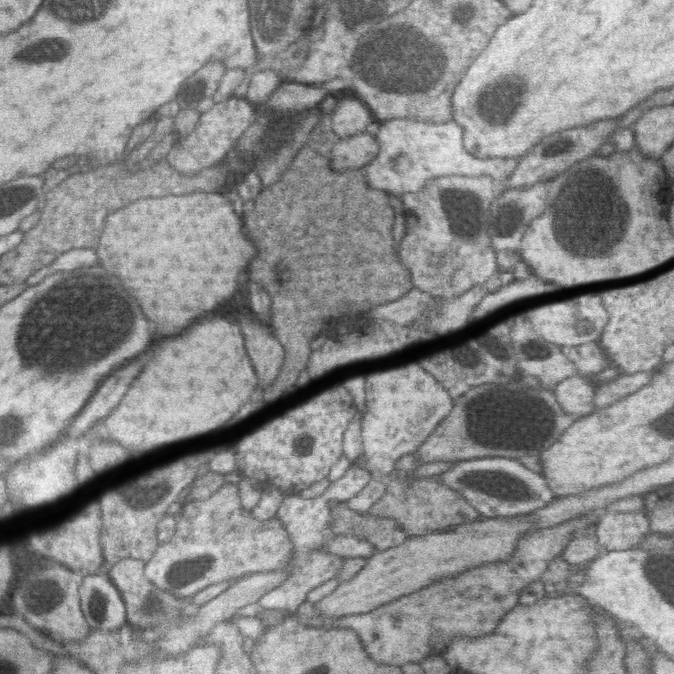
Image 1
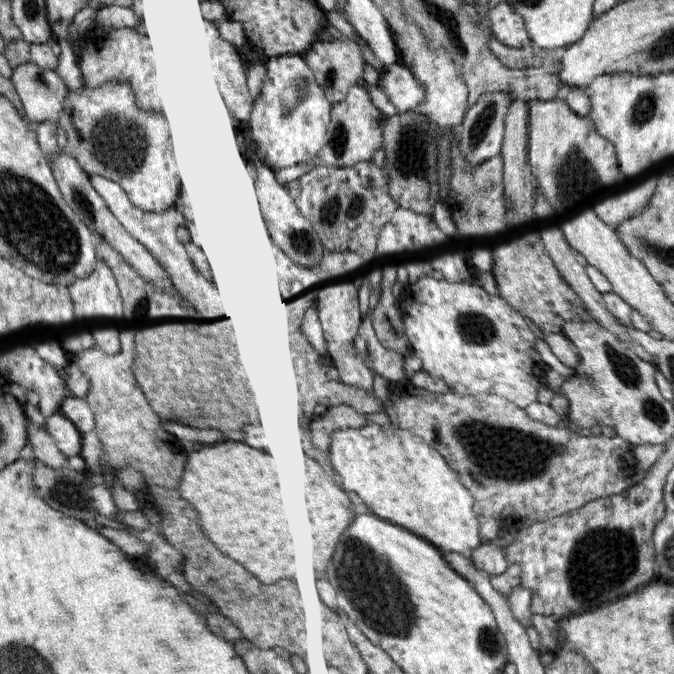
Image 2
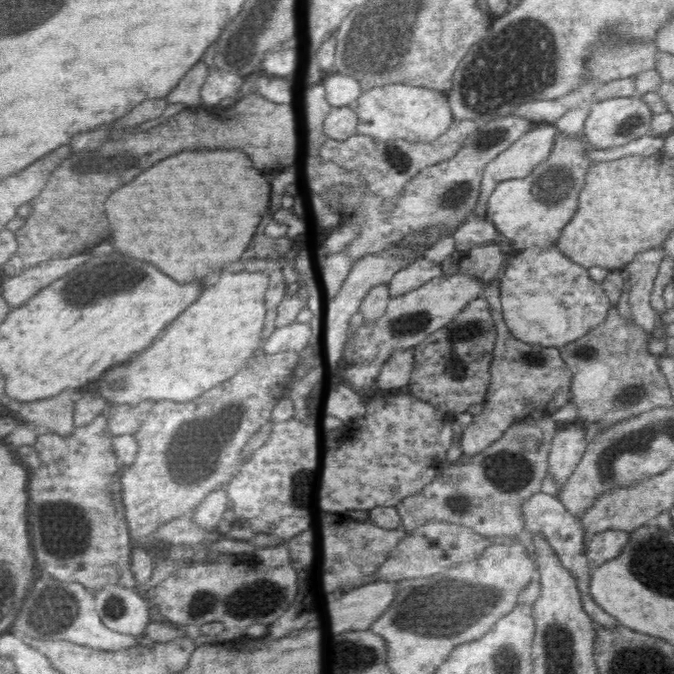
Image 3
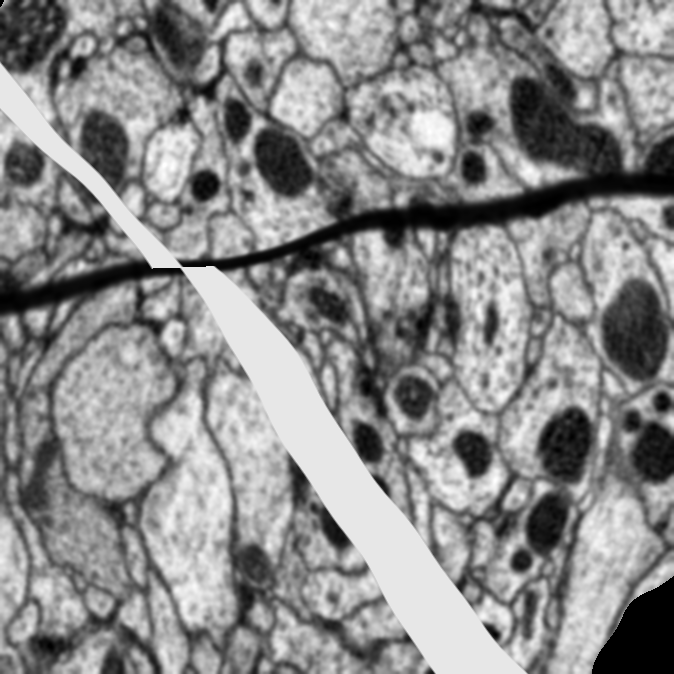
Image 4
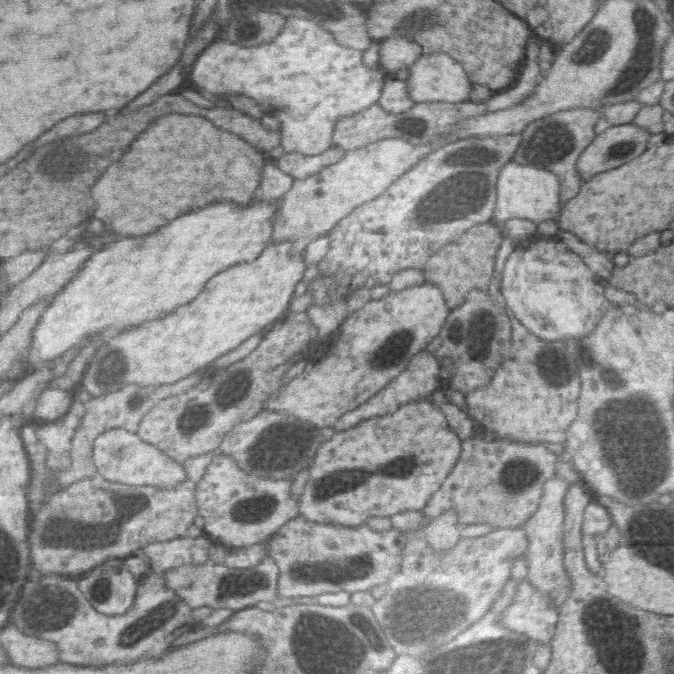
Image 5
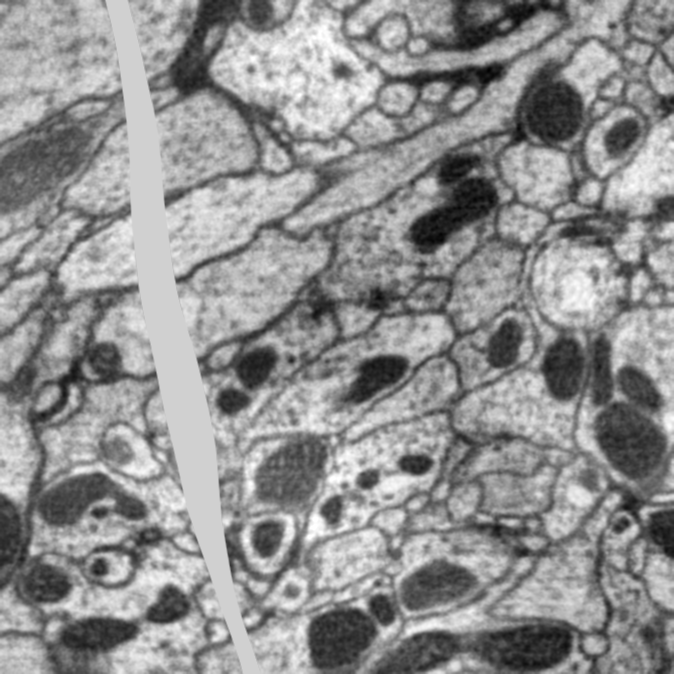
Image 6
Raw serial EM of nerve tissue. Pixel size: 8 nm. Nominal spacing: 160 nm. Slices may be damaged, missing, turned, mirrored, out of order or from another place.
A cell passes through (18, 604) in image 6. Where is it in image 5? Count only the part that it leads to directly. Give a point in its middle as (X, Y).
(25, 651)

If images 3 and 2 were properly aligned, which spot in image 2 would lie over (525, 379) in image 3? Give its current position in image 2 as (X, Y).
(361, 137)

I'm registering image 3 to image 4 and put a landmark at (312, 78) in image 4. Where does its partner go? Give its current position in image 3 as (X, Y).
(547, 202)

